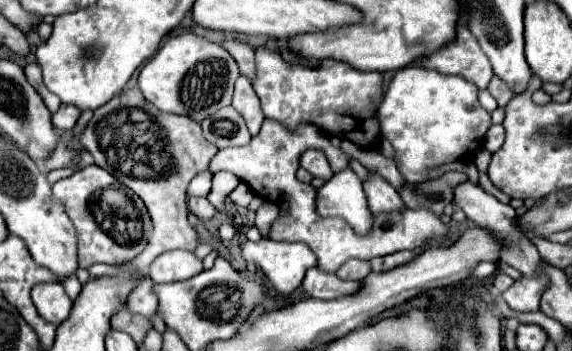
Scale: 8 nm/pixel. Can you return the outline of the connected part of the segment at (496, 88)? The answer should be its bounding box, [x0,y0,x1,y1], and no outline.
[488,77,514,107]

